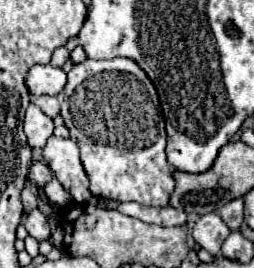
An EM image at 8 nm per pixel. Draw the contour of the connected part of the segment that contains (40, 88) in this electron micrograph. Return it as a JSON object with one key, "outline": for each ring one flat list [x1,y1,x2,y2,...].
{"outline":[[51,64,31,66,25,74,25,86,31,96,43,96,43,94,57,96,63,90,65,82,67,82,65,72]]}

